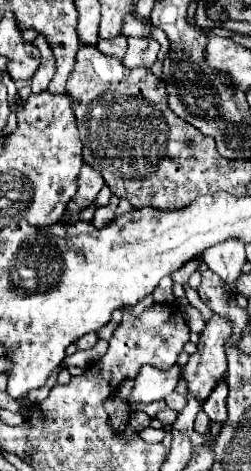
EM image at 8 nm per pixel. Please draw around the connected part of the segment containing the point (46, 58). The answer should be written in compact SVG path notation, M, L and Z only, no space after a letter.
M37 37L33 41L33 45L41 51L41 65L31 79L31 89L33 89L33 93L41 93L41 91L47 89L47 85L49 85L53 73L55 73L55 57L53 57L51 47L45 41L45 37Z

